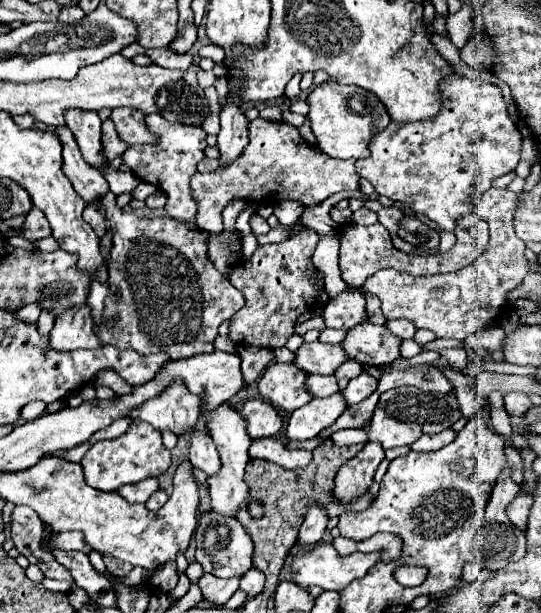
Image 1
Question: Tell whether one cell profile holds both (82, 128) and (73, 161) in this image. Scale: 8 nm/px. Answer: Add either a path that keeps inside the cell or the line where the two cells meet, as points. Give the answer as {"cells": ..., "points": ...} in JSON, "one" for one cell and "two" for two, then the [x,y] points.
{"cells":"two","points":[[65,124],[68,125],[70,131],[74,134],[77,146],[79,146],[85,162],[90,167],[93,167],[93,170],[98,170],[103,174]]}

